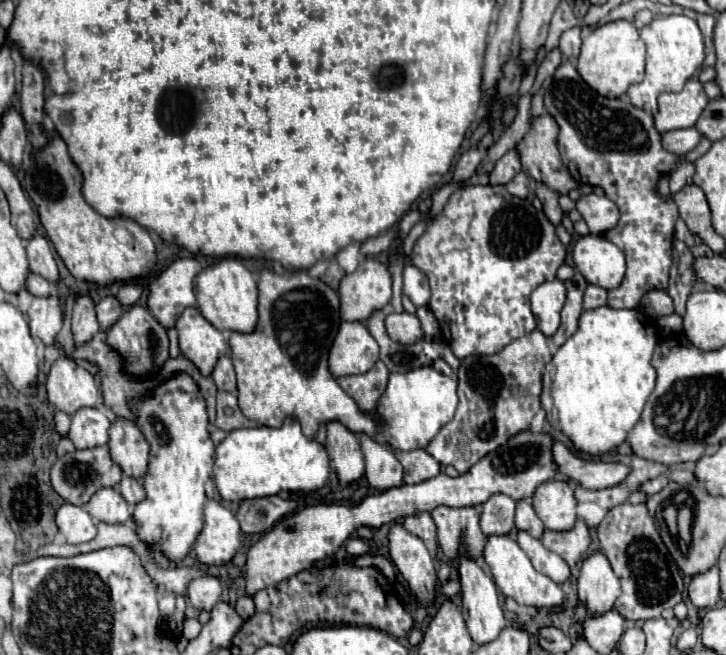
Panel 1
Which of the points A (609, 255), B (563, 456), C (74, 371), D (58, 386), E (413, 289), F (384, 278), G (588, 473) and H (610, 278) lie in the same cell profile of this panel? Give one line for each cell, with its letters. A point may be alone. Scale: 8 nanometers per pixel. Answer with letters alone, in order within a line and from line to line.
A H
B G
C D
E
F

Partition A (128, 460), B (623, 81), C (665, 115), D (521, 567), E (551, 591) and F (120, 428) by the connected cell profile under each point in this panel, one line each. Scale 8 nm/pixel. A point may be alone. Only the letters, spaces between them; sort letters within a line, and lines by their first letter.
A F
B
C
D E

